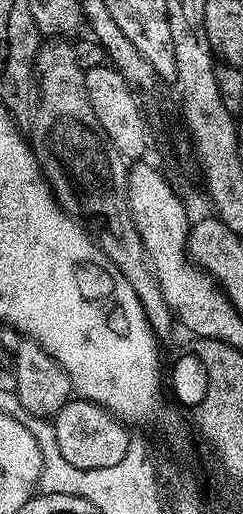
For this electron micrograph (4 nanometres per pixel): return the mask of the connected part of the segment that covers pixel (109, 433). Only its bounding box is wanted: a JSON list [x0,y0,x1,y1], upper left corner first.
[51,398,130,469]

